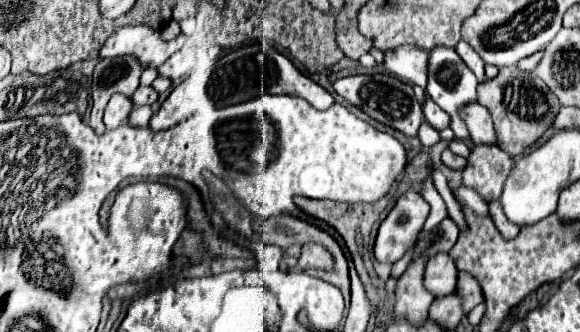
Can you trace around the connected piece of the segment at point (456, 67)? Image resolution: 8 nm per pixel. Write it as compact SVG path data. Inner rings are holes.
M435 47L429 55L431 57L429 57L429 83L427 83L427 93L451 117L451 129L455 133L455 139L467 141L469 139L469 131L467 131L467 125L461 119L459 111L461 111L461 107L467 107L469 103L475 103L477 101L475 89L477 89L479 81L473 75L473 71L469 71L469 67L465 67L465 63L461 63L461 57L453 49L449 49L449 47Z

